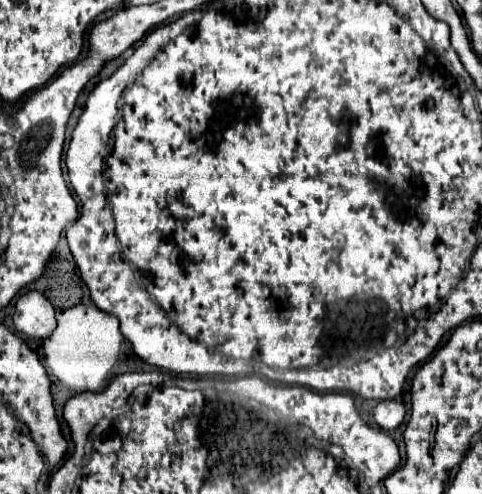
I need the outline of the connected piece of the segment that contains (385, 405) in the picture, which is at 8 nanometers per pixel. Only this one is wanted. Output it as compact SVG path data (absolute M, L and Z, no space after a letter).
M398 399L380 401L374 409L374 419L384 431L396 429L404 421L404 415L406 415L406 409Z

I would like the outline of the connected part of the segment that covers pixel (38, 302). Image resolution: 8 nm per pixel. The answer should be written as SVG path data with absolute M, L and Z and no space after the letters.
M28 291L16 303L14 327L32 339L46 339L56 325L52 303L38 291Z

